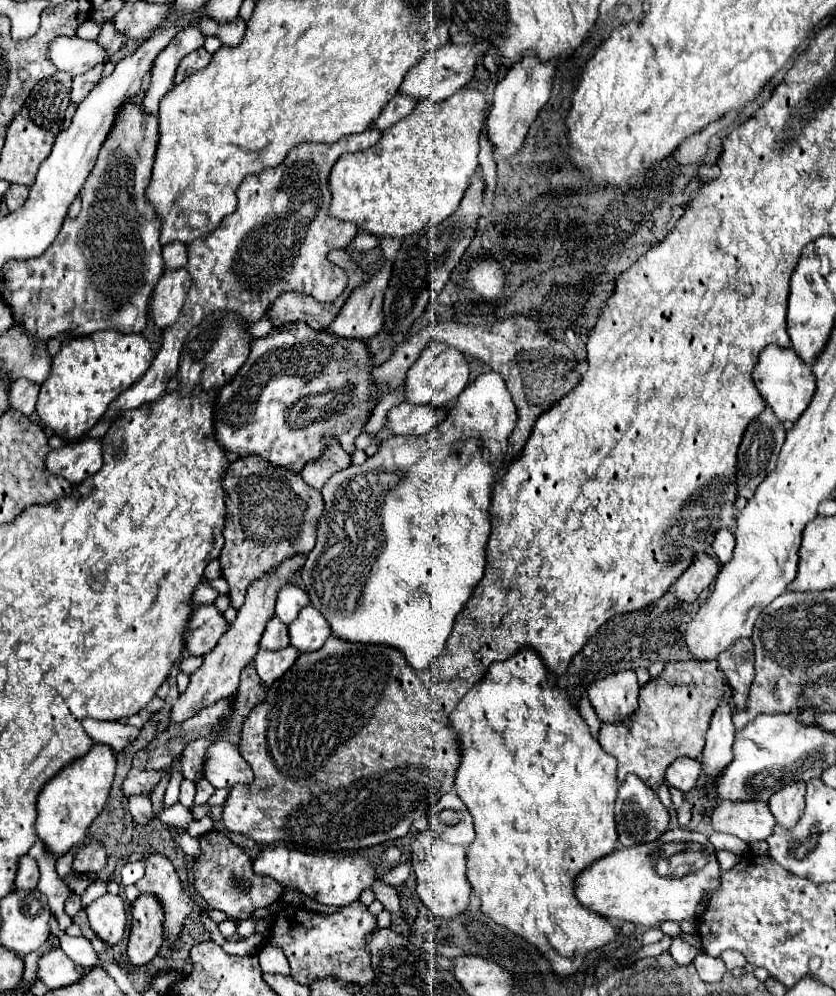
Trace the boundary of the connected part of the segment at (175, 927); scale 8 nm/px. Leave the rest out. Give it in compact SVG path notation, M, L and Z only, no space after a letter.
M161 853L149 855L145 861L145 875L135 885L141 893L153 893L161 901L167 911L167 919L163 923L165 939L175 943L185 919L193 913L193 903L185 895L173 863Z

